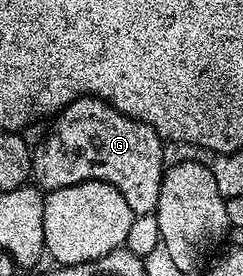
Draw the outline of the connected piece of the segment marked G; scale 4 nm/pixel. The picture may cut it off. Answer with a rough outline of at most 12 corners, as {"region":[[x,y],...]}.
{"region":[[101,97],[30,157],[41,190],[105,181],[155,214],[166,145]]}

